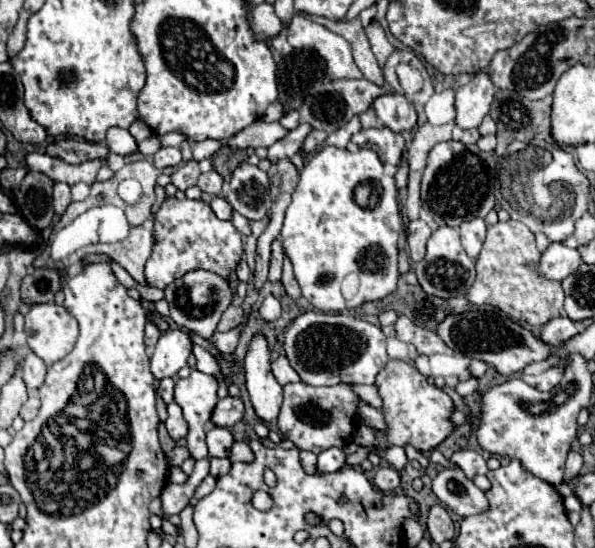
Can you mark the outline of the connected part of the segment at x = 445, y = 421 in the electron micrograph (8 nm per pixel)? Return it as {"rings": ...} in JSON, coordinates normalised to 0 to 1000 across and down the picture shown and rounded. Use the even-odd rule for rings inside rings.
{"rings":[[[654,659],[650,670],[634,684],[630,699],[637,706],[637,721],[644,728],[644,757],[654,776],[650,790],[634,786],[634,801],[644,816],[694,812],[708,827],[718,827],[765,783],[755,768],[755,757],[761,750],[758,724],[745,710],[721,703],[694,666],[684,666],[677,659]]]}

